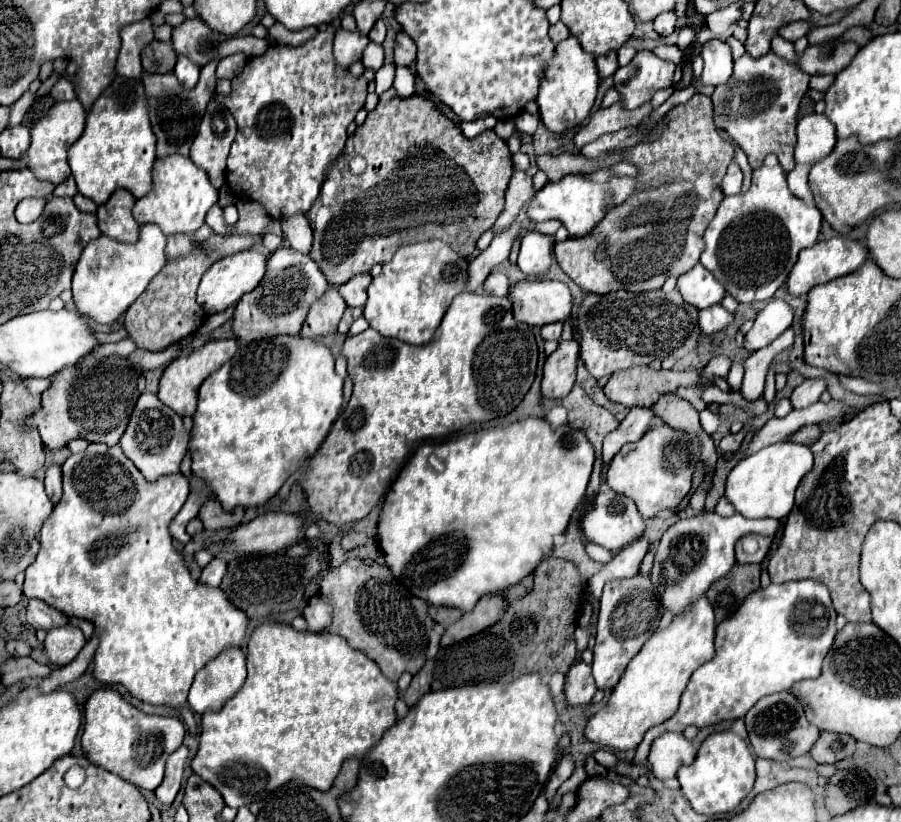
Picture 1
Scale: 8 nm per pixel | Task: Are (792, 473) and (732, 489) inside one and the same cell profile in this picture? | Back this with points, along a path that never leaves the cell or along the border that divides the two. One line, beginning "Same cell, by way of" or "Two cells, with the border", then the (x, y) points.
Same cell, by way of (764, 479)

